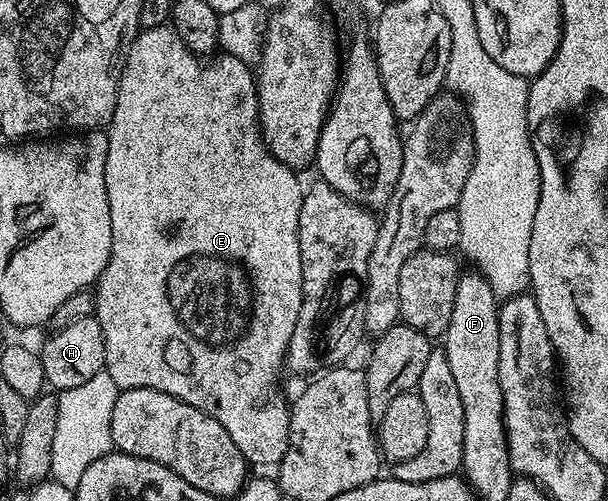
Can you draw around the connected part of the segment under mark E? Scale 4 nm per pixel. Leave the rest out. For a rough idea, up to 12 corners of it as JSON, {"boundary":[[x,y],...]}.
{"boundary":[[145,28],[105,370],[289,450],[305,184],[241,58]]}

